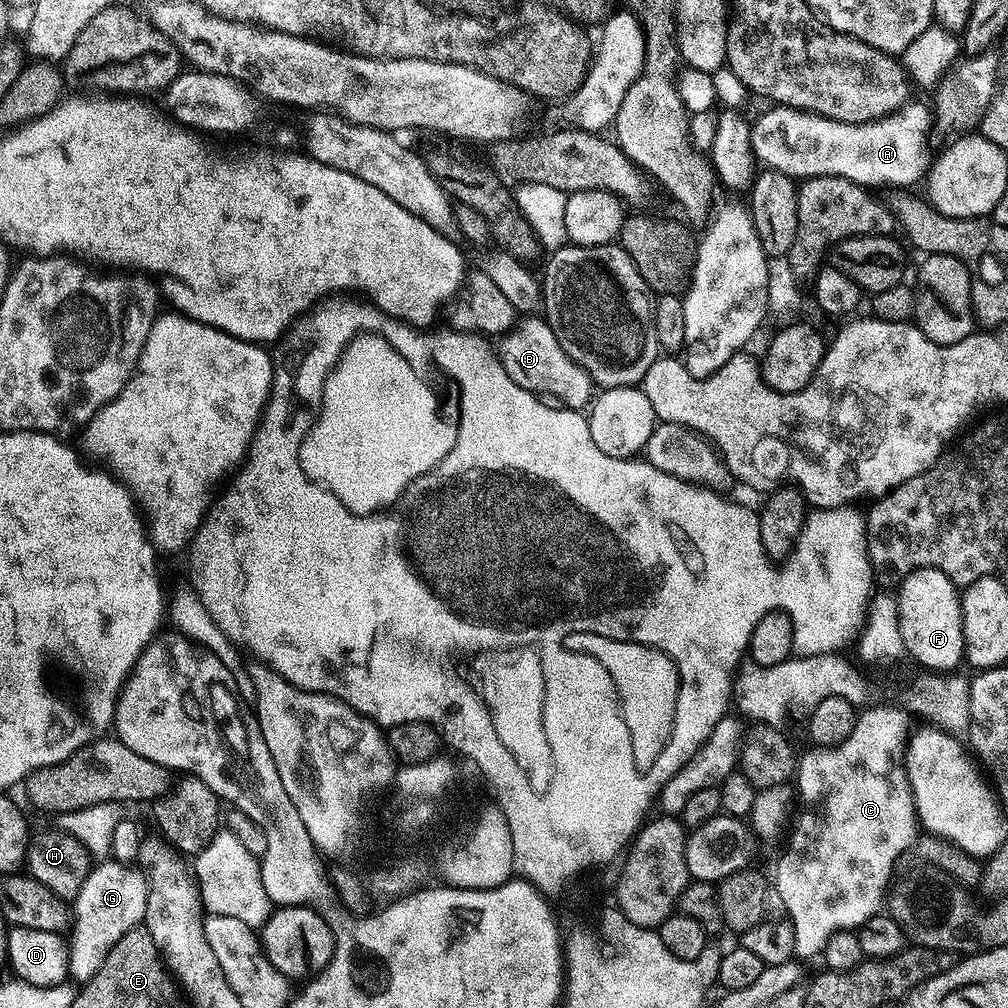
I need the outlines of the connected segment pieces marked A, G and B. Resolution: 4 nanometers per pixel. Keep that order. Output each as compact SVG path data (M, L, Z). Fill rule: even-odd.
M905 102L899 110L891 112L889 116L884 116L880 120L871 120L865 124L847 124L846 122L838 122L834 118L826 118L819 116L813 112L803 112L801 108L785 108L783 106L769 107L769 112L764 112L755 121L751 121L750 127L752 130L752 152L756 155L757 161L765 169L781 172L793 178L807 178L810 176L841 176L855 184L863 184L869 190L876 190L879 184L893 184L891 187L896 190L904 190L909 186L908 184L916 184L925 179L926 173L930 167L930 155L928 156L928 131L934 128L934 112L927 104L912 104L913 102Z
M105 859L93 867L74 901L74 915L70 920L68 974L76 982L94 978L114 942L118 942L126 930L139 928L144 922L148 901L147 875L112 859Z
M528 314L517 319L516 323L499 337L498 355L506 374L510 374L510 378L514 378L514 382L518 382L522 390L535 392L541 398L551 398L557 405L573 410L587 409L593 403L592 379L572 361L562 350L562 346L558 346L554 330L550 330L550 326L539 315Z

